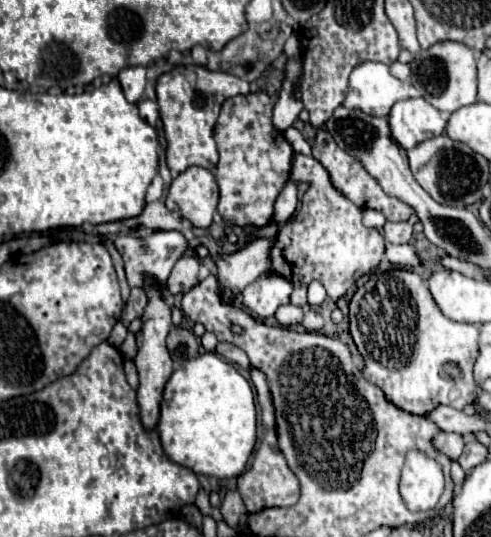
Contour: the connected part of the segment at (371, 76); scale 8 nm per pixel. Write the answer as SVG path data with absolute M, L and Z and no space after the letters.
M365 61L353 69L345 107L361 109L375 117L387 117L393 103L409 97L409 83L395 79L383 63Z

